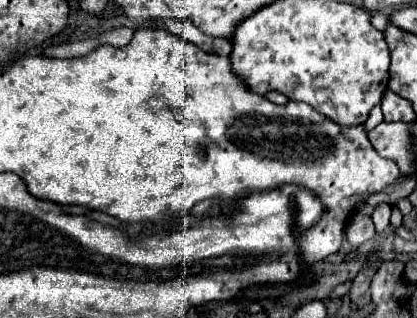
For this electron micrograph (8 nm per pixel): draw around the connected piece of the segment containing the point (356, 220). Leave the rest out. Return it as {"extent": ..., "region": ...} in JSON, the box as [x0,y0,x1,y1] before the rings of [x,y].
{"extent":[345,214,375,248],"region":[[[355,214],[353,220],[347,224],[347,230],[345,230],[347,242],[355,248],[369,242],[373,238],[373,234],[375,234],[373,220],[371,220],[371,216],[365,216],[365,214]]]}

